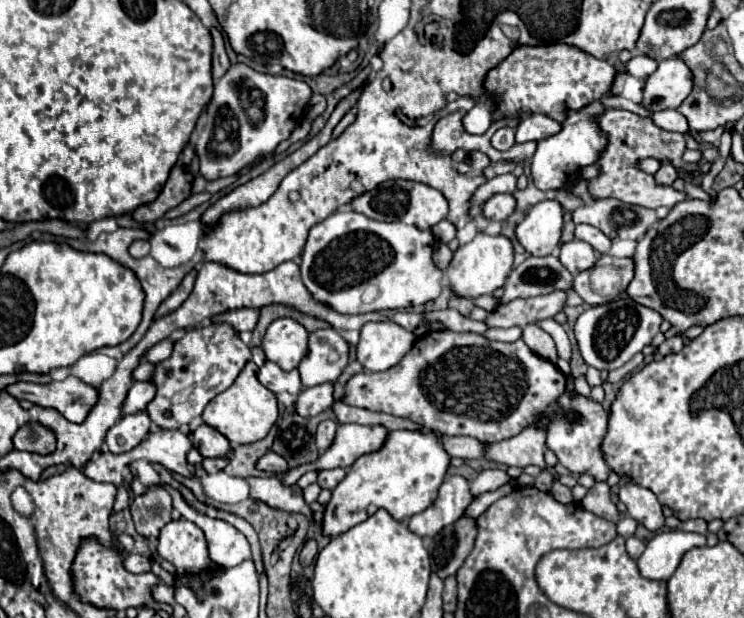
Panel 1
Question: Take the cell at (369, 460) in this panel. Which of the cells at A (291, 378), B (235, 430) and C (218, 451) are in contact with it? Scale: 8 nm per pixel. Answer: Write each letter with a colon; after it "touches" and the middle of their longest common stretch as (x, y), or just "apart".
A: apart
B: apart
C: apart

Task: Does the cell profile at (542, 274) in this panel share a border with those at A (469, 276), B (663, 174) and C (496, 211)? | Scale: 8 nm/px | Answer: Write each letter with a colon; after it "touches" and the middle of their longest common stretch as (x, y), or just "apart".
A: touches (507, 277)
B: apart
C: apart

